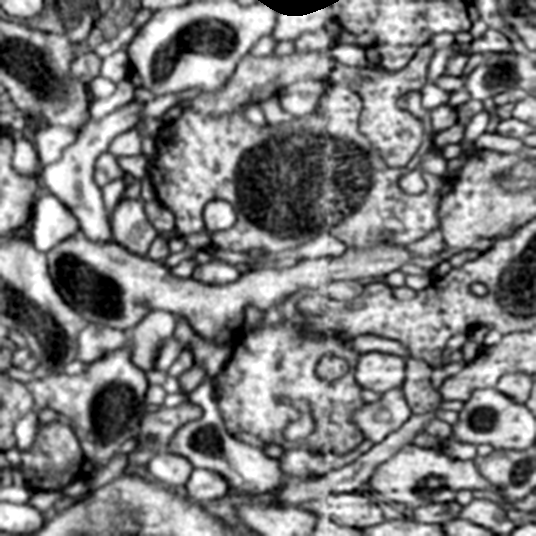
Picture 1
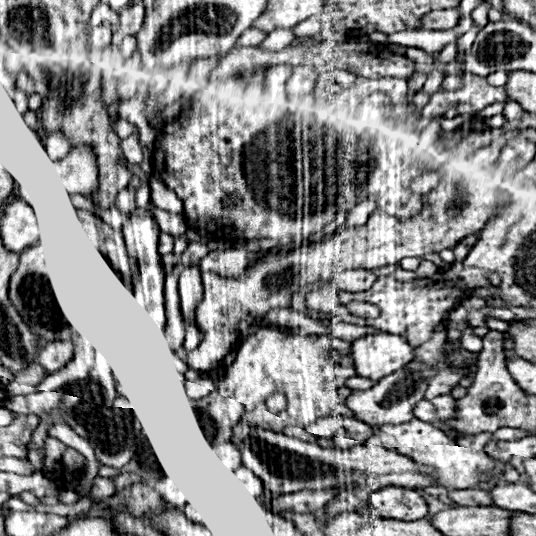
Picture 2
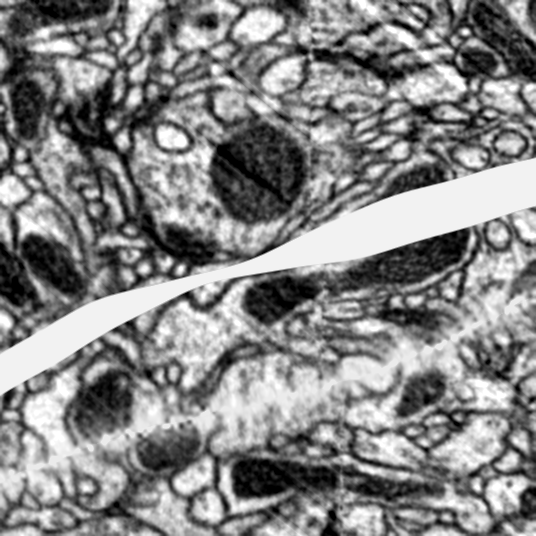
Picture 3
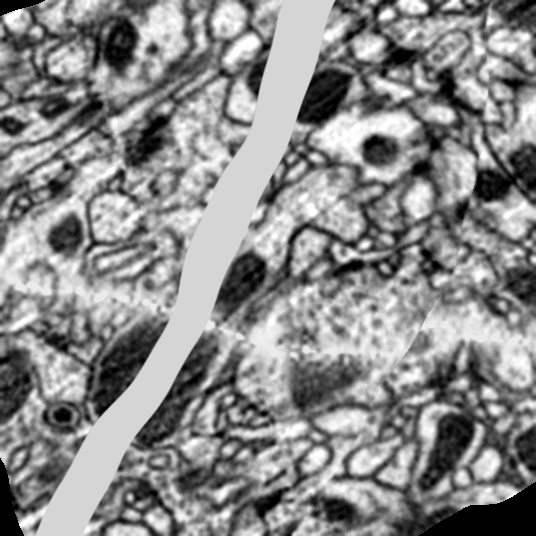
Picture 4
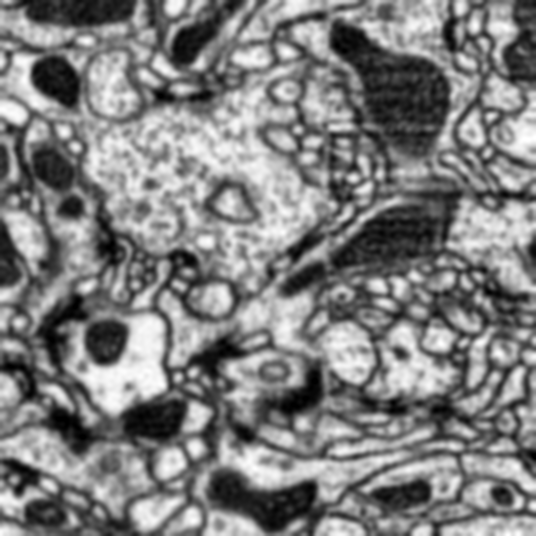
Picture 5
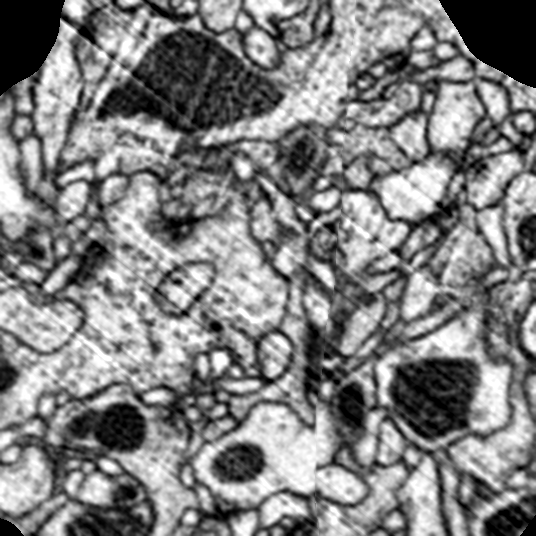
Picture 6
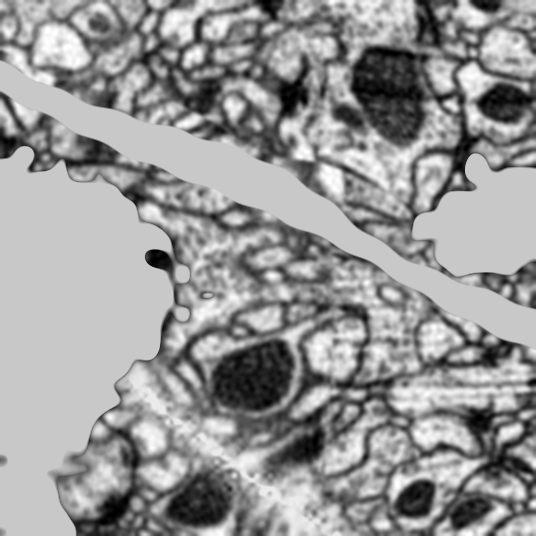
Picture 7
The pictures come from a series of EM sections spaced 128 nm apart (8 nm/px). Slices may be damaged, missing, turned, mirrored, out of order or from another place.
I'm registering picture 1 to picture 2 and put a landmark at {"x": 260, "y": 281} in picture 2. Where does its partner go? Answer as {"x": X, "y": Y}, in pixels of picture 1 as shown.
{"x": 250, "y": 293}

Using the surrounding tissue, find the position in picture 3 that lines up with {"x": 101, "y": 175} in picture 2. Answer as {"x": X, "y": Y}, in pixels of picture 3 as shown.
{"x": 72, "y": 168}

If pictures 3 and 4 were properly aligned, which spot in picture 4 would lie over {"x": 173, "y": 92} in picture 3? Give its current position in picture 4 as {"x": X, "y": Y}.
{"x": 427, "y": 384}

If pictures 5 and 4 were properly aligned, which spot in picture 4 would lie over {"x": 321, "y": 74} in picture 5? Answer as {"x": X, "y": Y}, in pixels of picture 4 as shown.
{"x": 297, "y": 485}

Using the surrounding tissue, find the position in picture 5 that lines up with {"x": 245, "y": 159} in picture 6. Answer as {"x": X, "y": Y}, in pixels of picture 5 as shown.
{"x": 364, "y": 189}

